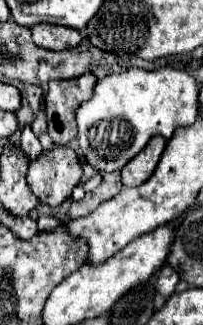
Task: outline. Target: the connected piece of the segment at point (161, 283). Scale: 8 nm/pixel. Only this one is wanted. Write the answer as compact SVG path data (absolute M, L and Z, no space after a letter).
M166 263L162 269L160 269L160 275L156 277L156 281L154 281L154 287L156 287L156 291L158 293L162 293L162 295L166 295L166 297L170 297L172 293L174 293L174 287L176 287L176 283L180 281L180 277L178 277L178 273Z

